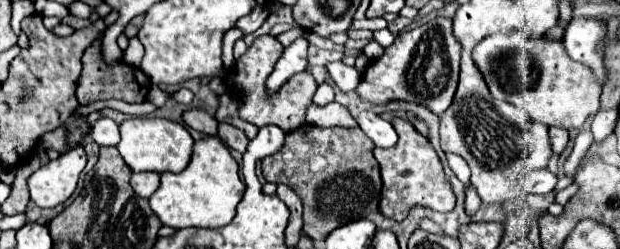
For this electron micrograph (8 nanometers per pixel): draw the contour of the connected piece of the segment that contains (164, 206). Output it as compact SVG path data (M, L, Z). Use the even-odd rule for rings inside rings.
M208 136L194 144L194 154L180 174L162 174L160 188L150 196L150 208L164 226L182 228L222 228L232 222L236 206L244 194L238 164L220 138Z

